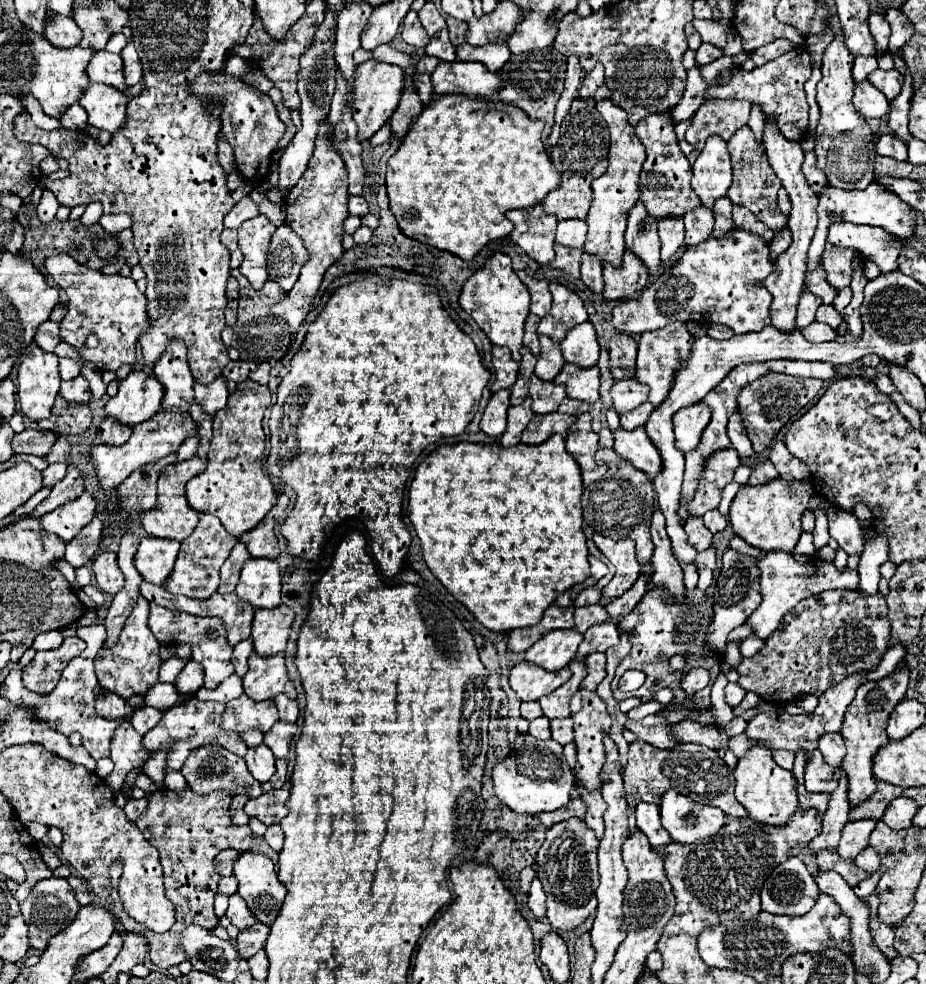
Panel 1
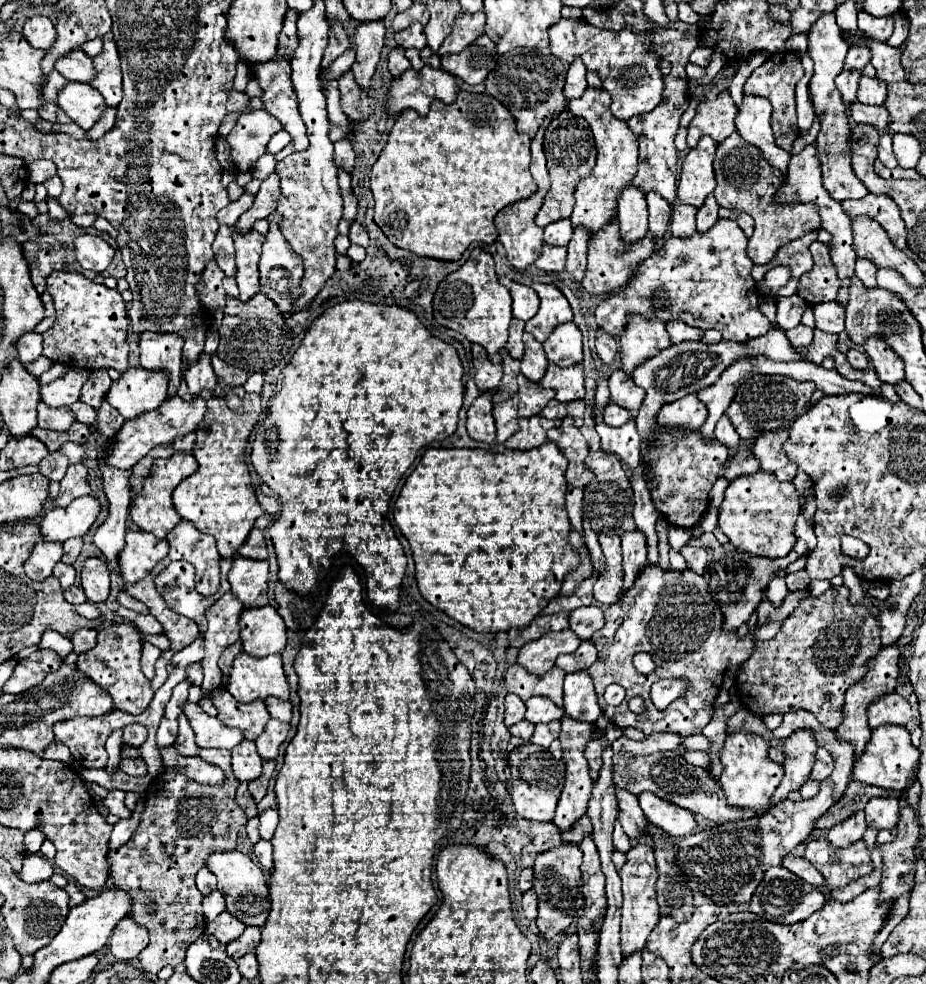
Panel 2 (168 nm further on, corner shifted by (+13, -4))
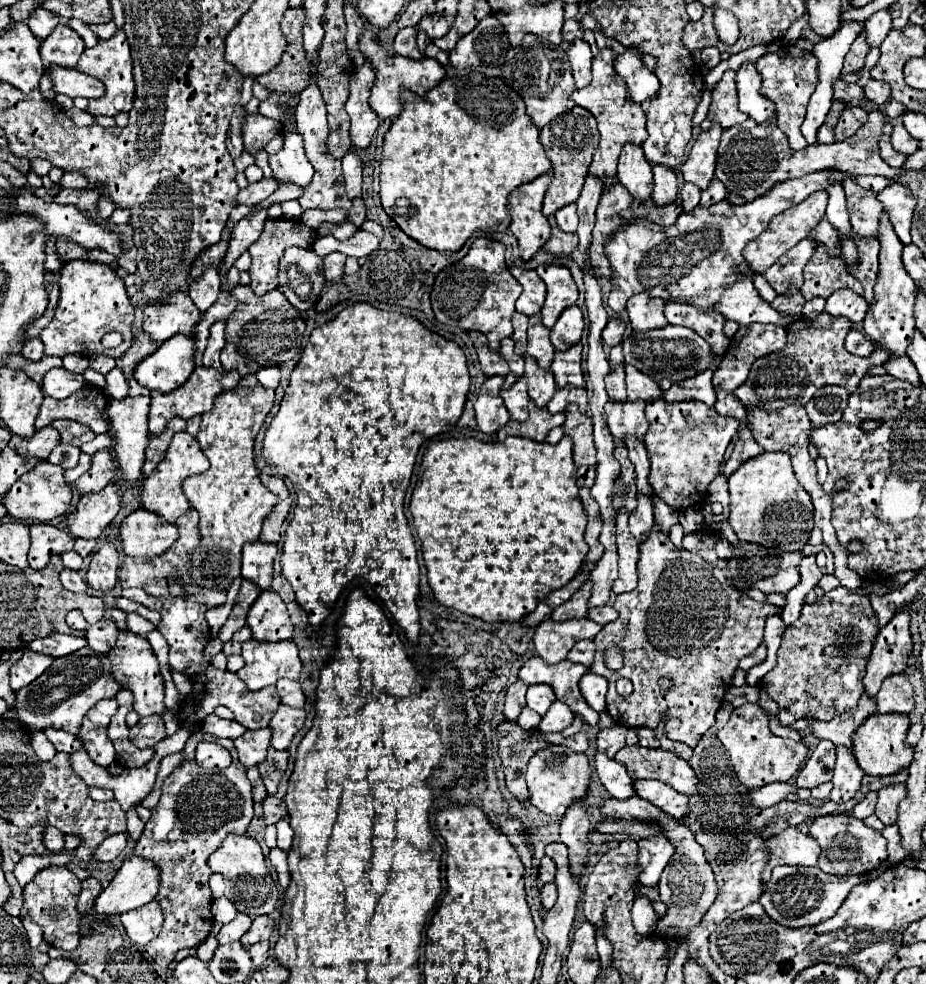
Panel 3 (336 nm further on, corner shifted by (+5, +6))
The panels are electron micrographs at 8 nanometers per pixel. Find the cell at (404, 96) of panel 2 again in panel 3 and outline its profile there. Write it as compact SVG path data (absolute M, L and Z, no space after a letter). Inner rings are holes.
M366 29L360 37L360 53L364 55L364 59L374 67L374 73L376 73L376 81L374 81L374 89L372 89L372 95L370 95L370 107L374 109L374 113L380 117L380 119L386 119L386 117L396 117L400 111L402 111L402 103L400 103L400 89L406 87L414 93L418 93L420 97L424 97L432 87L436 87L442 79L444 79L444 67L438 65L438 61L432 61L428 57L420 59L420 61L414 61L414 59L408 59L408 57L402 57L402 55L396 55L396 53L388 53L382 45L380 45L380 39L376 37L374 31Z

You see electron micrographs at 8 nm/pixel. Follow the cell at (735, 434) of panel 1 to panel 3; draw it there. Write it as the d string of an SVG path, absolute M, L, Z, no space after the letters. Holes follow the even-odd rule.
M720 391L714 409L716 409L720 415L730 415L730 417L736 417L738 421L744 421L744 419L746 419L746 407L738 401L738 397L736 397L734 393Z

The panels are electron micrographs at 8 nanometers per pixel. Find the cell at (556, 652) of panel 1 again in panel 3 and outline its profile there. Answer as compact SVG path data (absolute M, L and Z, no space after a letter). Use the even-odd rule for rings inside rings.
M584 617L570 621L544 621L536 627L534 649L546 663L564 661L568 651L582 639L594 639L602 625Z

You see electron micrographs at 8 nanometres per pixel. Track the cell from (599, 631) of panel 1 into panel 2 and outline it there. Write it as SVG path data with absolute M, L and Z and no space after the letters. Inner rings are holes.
M582 641L580 647L570 655L560 655L556 659L556 665L564 669L566 673L574 673L580 669L588 669L596 661L596 647L592 641Z

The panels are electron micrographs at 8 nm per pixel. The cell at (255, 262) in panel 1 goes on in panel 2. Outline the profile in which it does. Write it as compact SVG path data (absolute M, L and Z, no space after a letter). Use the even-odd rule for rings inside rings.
M234 229L234 245L236 245L236 283L240 289L240 301L252 299L260 291L258 283L258 259L260 247L264 243L264 235L258 231L240 233Z

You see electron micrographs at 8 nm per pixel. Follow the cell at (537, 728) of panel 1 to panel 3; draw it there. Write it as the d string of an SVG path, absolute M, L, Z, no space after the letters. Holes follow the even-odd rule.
M522 709L522 713L518 715L518 719L516 719L516 723L522 727L522 729L536 729L538 727L538 723L540 723L540 715L538 713L534 713L532 709Z

